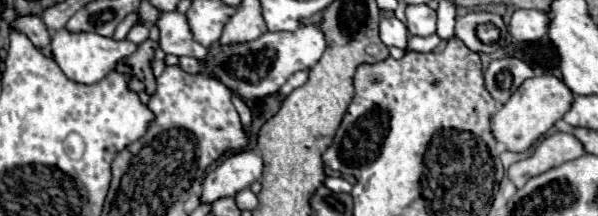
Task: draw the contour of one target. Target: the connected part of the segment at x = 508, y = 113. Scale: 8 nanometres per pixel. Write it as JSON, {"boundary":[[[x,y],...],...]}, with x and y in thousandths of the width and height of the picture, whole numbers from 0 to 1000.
{"boundary":[[[908,343],[908,352],[881,361],[824,537],[824,620],[834,657],[841,657],[848,676],[848,694],[875,704],[905,620],[911,620],[935,546],[945,537],[945,519],[955,500],[958,454],[962,454],[958,426],[931,352]]]}

